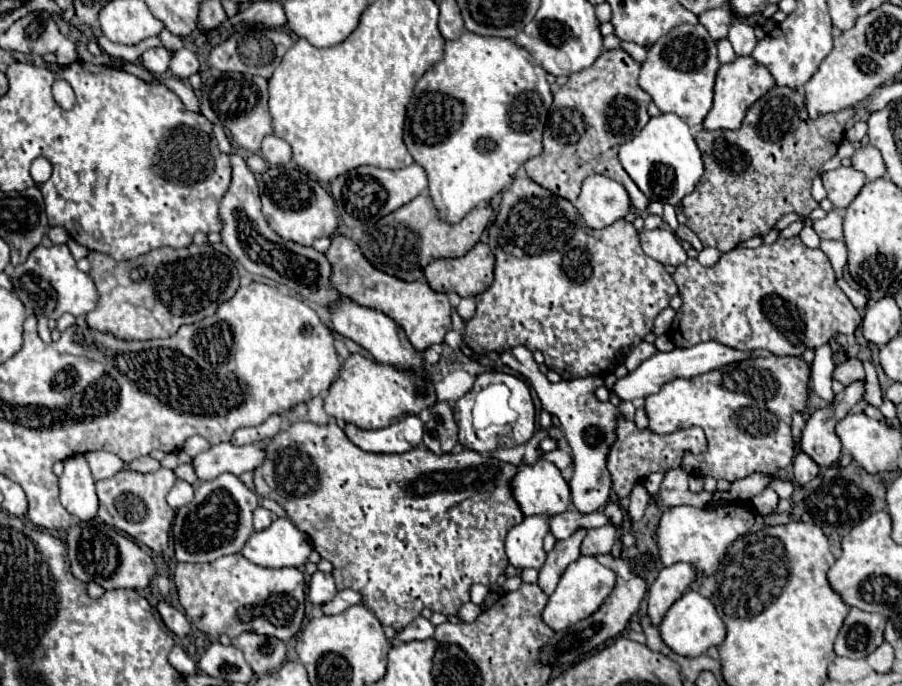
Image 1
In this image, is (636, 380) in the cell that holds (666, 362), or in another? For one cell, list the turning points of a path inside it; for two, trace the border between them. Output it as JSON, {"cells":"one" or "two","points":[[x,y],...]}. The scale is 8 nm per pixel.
{"cells":"one","points":[[653,370]]}

